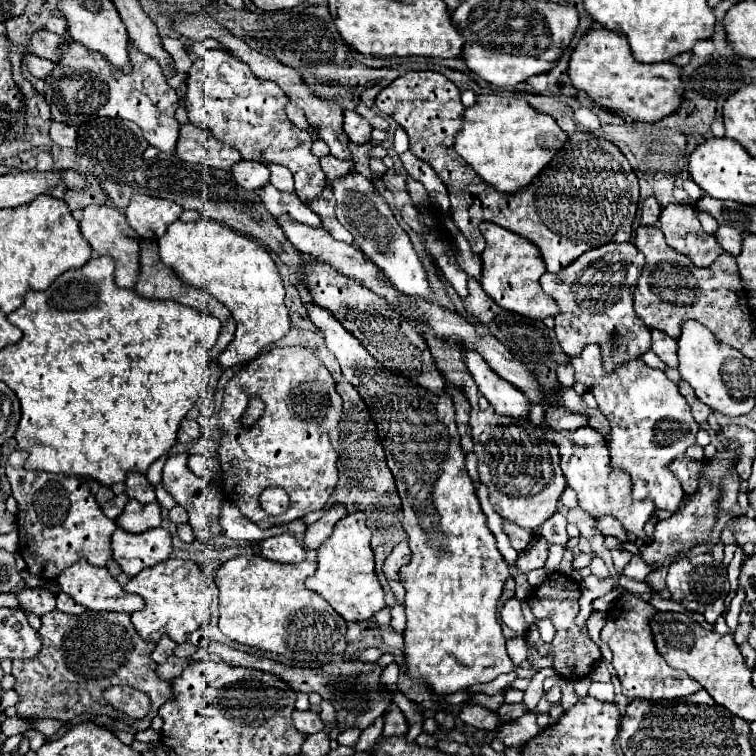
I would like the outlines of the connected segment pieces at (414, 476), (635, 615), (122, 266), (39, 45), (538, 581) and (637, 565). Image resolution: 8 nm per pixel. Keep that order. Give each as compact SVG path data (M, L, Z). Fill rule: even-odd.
M306 304L306 310L308 310L308 318L318 326L318 330L322 332L324 336L324 342L326 342L326 348L338 358L340 366L342 366L342 374L344 378L358 390L358 394L362 396L362 400L366 402L368 410L370 410L370 416L378 428L378 434L380 434L380 440L382 440L382 446L384 446L384 452L386 452L386 462L388 462L388 468L396 480L396 488L398 488L398 494L402 498L402 512L404 512L404 518L402 518L402 526L408 534L408 544L410 544L410 550L412 550L412 560L410 564L406 564L402 568L402 584L406 588L406 630L404 630L404 644L406 644L406 666L408 666L408 676L410 678L422 678L426 680L436 692L440 694L454 694L458 690L466 690L466 688L472 688L476 684L484 684L484 682L492 682L496 676L504 674L504 672L514 672L514 664L512 660L508 658L506 654L506 638L502 634L502 628L498 624L498 618L496 618L496 602L502 594L502 586L504 582L510 578L510 572L508 572L508 564L504 562L502 554L498 552L496 548L496 540L494 540L494 534L490 532L488 524L486 524L486 516L480 508L480 502L476 498L476 488L474 484L470 482L470 476L466 472L466 464L464 464L464 452L460 448L460 436L458 436L458 430L456 430L456 420L454 420L454 406L452 406L452 396L444 390L442 394L434 394L434 392L428 392L424 390L422 386L418 384L412 384L410 380L406 380L404 376L392 372L392 370L386 370L386 366L382 366L376 358L372 358L368 354L368 350L364 350L364 346L360 342L354 340L352 334L348 334L346 330L342 330L342 326L338 326L336 318L326 314L326 310L322 310L320 306L310 306Z
M624 594L616 600L614 608L606 614L606 624L600 632L600 638L614 654L612 666L620 678L622 692L628 700L672 700L684 698L700 690L700 684L692 680L686 672L670 668L664 658L658 654L652 634L650 634L650 614L654 608L638 598L636 594Z
M88 206L84 208L80 228L96 254L110 256L116 262L116 284L120 288L134 288L140 274L138 240L136 240L136 232L126 222L126 216L112 206Z
M38 30L30 36L28 44L26 44L26 52L28 54L36 54L36 56L42 56L42 58L48 58L48 60L58 60L58 44L64 42L66 38L62 36L56 36L54 32L48 32L48 30Z
M544 568L532 570L527 574L527 580L532 589L538 588L538 586L541 586L546 580L546 576L548 576L548 573L545 571Z
M634 555L625 566L623 574L638 581L644 581L651 571L652 569L650 566L648 566L639 556Z

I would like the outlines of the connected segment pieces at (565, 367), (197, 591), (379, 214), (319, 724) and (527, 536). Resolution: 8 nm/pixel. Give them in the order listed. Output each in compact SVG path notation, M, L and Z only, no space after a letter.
M570 362L560 364L556 376L558 376L558 380L560 380L562 386L574 386L574 368L570 366Z
M164 560L152 568L142 570L124 588L126 592L140 594L146 602L146 608L132 614L132 624L146 642L158 642L160 636L168 634L176 644L186 642L186 636L210 622L210 604L217 597L216 588L213 592L206 584L204 572L196 562L186 560Z
M352 172L336 178L332 192L336 198L336 218L354 236L354 246L358 246L358 250L362 250L390 278L396 290L408 296L428 298L432 292L426 280L426 270L414 252L408 234L396 224L396 220L392 220L392 210L374 184L362 174Z
M296 710L294 712L294 726L298 732L302 732L304 736L310 736L310 734L316 734L324 728L324 722L320 720L318 714L314 712L300 712Z
M504 520L502 530L504 530L504 534L510 538L512 548L514 548L514 550L518 550L518 552L522 552L522 550L530 544L530 540L536 536L536 532L534 532L534 530L520 528L520 526L516 526L516 524L508 522L508 520Z

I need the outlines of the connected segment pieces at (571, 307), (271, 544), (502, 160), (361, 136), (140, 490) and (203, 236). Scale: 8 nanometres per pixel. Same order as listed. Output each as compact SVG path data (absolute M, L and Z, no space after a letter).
M608 242L580 254L560 272L546 272L540 278L544 292L560 306L560 314L554 318L554 332L568 358L580 356L588 344L598 344L604 370L612 372L650 350L650 328L638 318L632 304L642 266L644 254L632 242Z
M280 534L280 536L266 538L262 540L260 548L262 548L262 556L274 562L292 564L292 562L306 560L306 550L298 544L298 540L292 534Z
M476 96L474 106L464 110L462 130L454 136L454 150L476 170L476 174L500 192L514 192L526 184L554 158L568 140L556 120L534 110L524 98Z
M344 110L344 134L354 144L366 144L370 142L372 126L354 110Z
M128 474L126 476L126 494L128 494L128 498L134 498L142 504L156 502L154 486L142 474Z
M198 218L194 222L172 222L164 236L158 238L158 256L186 284L210 290L234 316L234 340L220 354L220 366L230 368L286 336L290 328L288 308L284 304L284 286L268 250L254 238L214 220Z

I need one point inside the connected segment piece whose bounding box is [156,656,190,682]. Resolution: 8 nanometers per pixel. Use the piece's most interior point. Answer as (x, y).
(173, 666)

